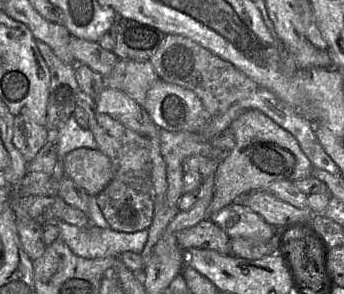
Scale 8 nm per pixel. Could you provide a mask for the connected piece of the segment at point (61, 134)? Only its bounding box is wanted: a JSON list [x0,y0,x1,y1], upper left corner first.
[51,116,97,179]

